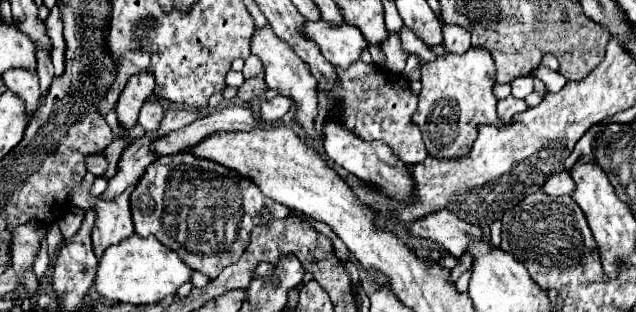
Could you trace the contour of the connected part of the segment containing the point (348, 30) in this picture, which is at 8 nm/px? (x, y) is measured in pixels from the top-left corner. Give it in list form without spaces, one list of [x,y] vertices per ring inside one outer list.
[[[325,20],[305,22],[305,36],[309,36],[321,50],[321,54],[339,68],[347,68],[355,60],[359,60],[361,50],[367,46],[359,28],[349,24],[341,24],[341,28],[333,28],[325,24]]]

